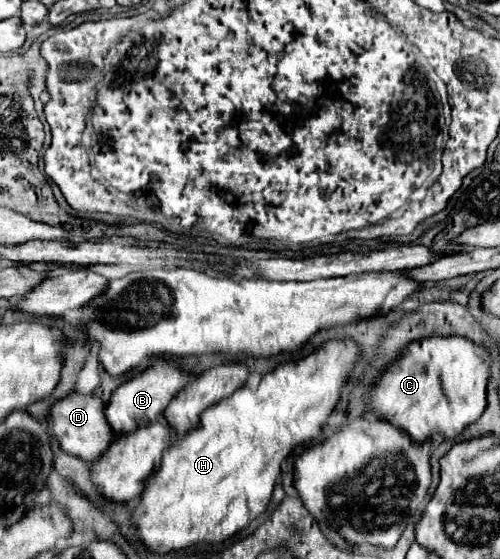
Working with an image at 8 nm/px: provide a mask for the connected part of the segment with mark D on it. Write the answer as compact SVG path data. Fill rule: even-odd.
M69 393L61 401L57 401L49 413L47 413L47 433L57 437L59 447L83 461L93 461L97 459L103 449L111 443L111 429L103 417L103 401L97 395L79 395L79 393Z

